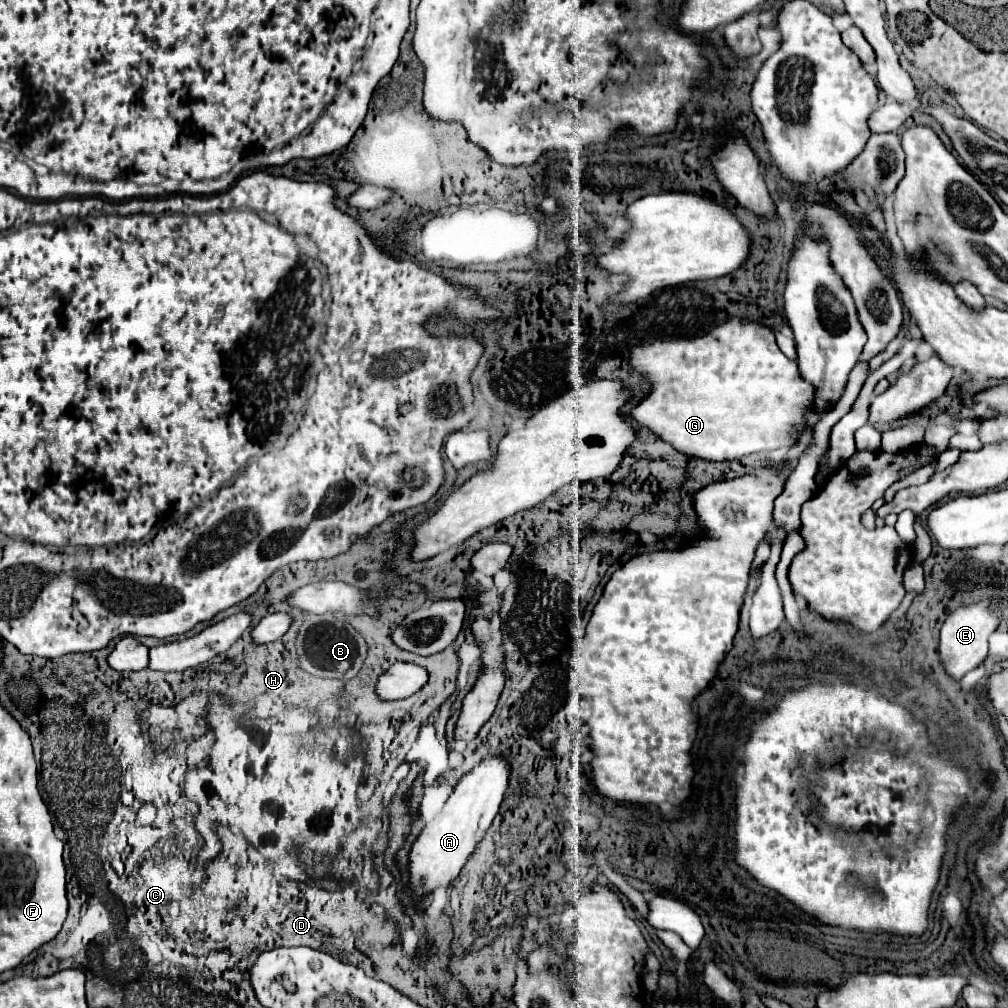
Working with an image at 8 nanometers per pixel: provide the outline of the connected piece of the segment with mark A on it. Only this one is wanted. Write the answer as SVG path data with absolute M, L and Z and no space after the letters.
M490 754L488 758L478 762L474 770L462 776L458 786L446 800L444 808L430 824L426 824L426 828L412 846L410 888L416 896L446 888L454 878L458 878L468 856L474 852L474 846L478 844L478 840L482 840L482 834L488 830L500 808L500 802L508 788L510 772L512 768L504 754Z

